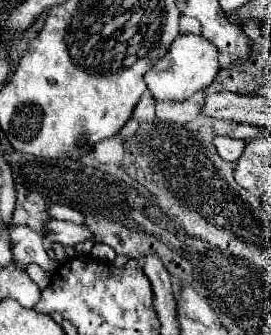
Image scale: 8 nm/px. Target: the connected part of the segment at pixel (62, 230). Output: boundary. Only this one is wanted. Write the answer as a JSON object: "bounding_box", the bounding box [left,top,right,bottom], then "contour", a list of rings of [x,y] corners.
{"bounding_box":[47,219,95,245],"contour":[[[51,219],[51,233],[47,235],[53,239],[53,243],[63,243],[63,245],[79,245],[83,241],[95,241],[95,235],[89,231],[85,223],[77,225],[57,219]]]}

